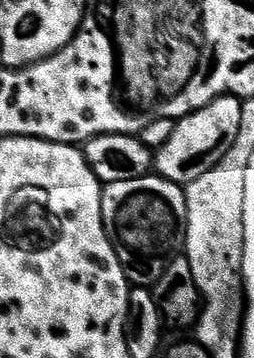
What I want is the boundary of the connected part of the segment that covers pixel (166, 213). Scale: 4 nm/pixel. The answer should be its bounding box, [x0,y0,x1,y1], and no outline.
[101,172,189,287]

